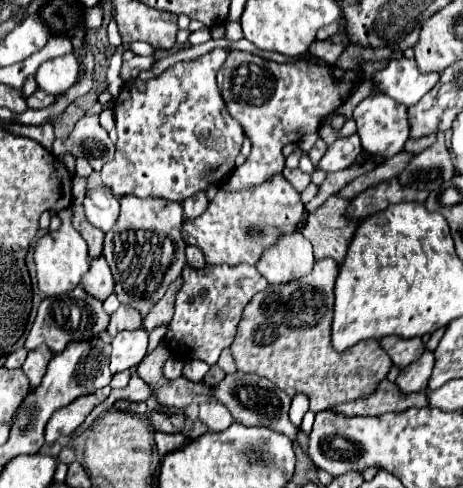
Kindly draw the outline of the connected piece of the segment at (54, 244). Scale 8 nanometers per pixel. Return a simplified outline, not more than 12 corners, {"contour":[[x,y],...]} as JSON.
{"contour":[[62,210],[62,226],[34,250],[44,296],[74,290],[88,272],[88,244]]}

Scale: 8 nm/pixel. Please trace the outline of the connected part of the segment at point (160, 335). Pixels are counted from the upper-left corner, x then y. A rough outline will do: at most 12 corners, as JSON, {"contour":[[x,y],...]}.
{"contour":[[168,324],[158,326],[149,335],[147,351],[153,350],[162,342]]}

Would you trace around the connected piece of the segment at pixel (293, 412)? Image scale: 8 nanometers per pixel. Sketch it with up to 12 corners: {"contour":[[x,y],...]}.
{"contour":[[296,394],[290,406],[290,422],[300,426],[308,412],[308,396]]}

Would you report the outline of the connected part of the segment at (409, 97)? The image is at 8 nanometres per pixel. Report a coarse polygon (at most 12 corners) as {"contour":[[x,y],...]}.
{"contour":[[408,58],[390,60],[374,76],[404,106],[416,104],[438,80]]}

